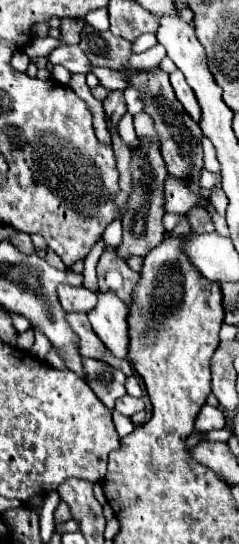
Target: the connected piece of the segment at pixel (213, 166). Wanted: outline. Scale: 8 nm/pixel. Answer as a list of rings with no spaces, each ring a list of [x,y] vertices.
[[[203,136],[201,144],[203,144],[203,152],[205,152],[205,168],[213,174],[219,174],[219,162],[215,158],[215,148],[211,146],[211,140],[207,140],[207,136]]]

